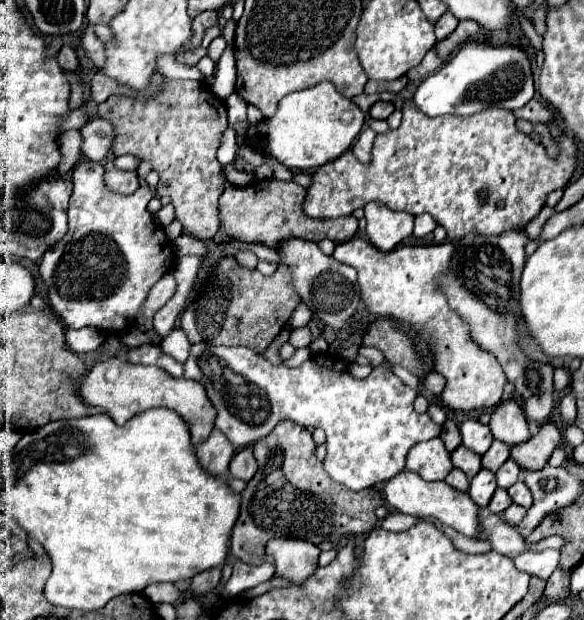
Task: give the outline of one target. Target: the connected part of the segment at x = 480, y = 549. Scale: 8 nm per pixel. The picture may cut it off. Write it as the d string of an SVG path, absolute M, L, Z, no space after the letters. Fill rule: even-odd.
M426 517L424 519L428 522L433 522L440 531L450 538L457 549L465 553L482 554L492 550L488 541L480 541L476 538L466 537L452 528L442 525L438 520L432 519L431 517Z

